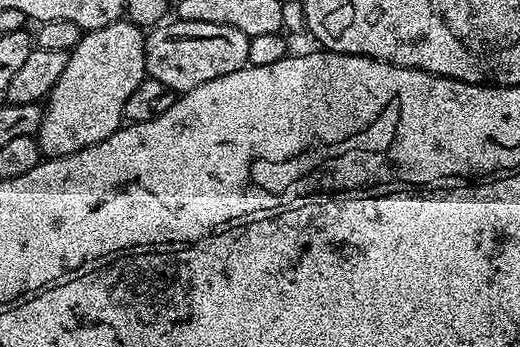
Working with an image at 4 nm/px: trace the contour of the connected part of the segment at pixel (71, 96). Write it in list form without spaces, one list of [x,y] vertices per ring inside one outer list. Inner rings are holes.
[[[128,18],[82,35],[69,53],[67,70],[59,74],[59,82],[55,82],[43,104],[36,138],[46,157],[75,154],[111,138],[122,127],[127,98],[139,82],[147,79],[145,38],[146,33]]]

